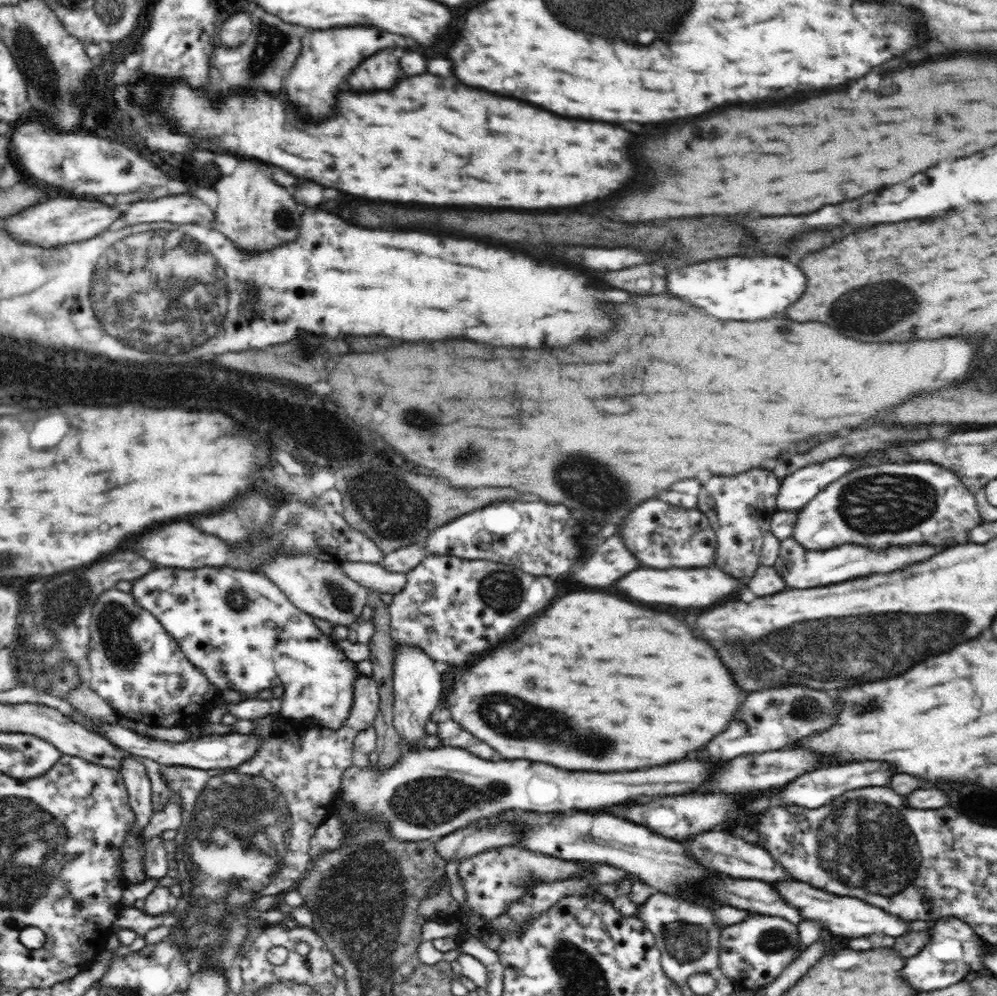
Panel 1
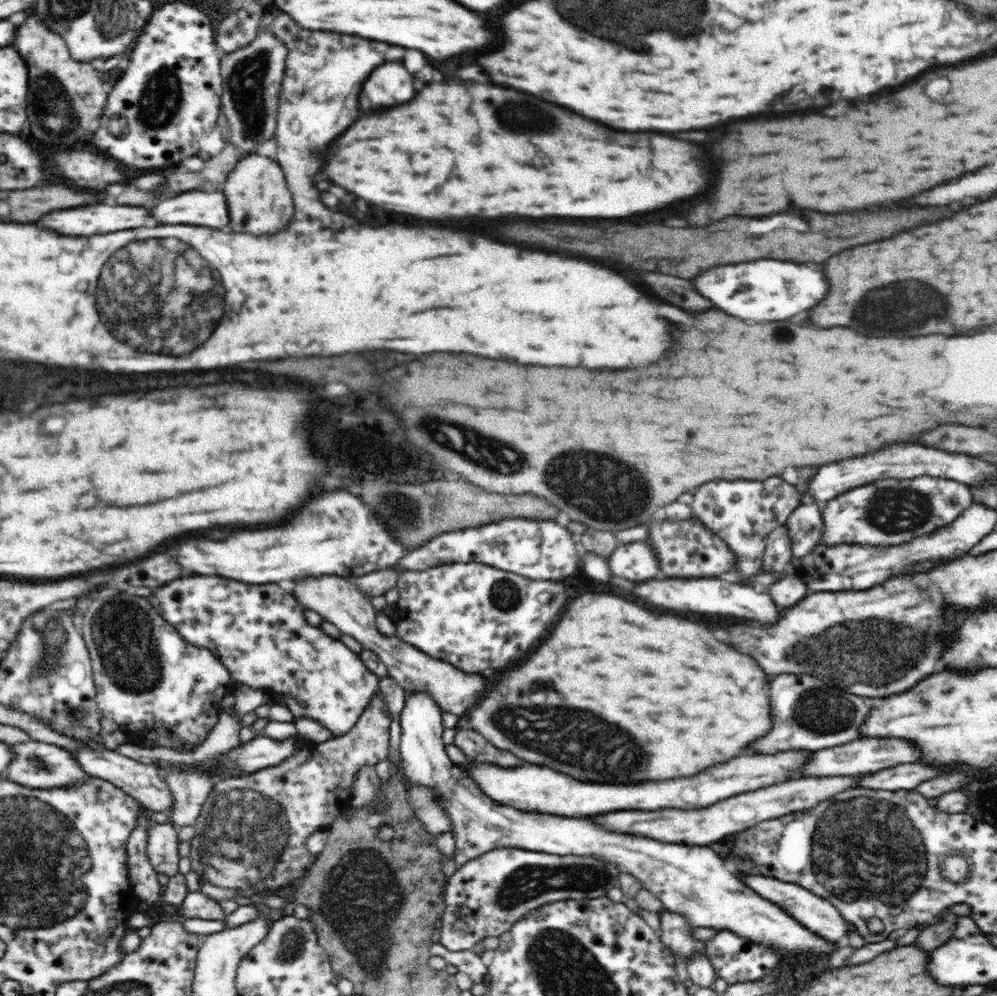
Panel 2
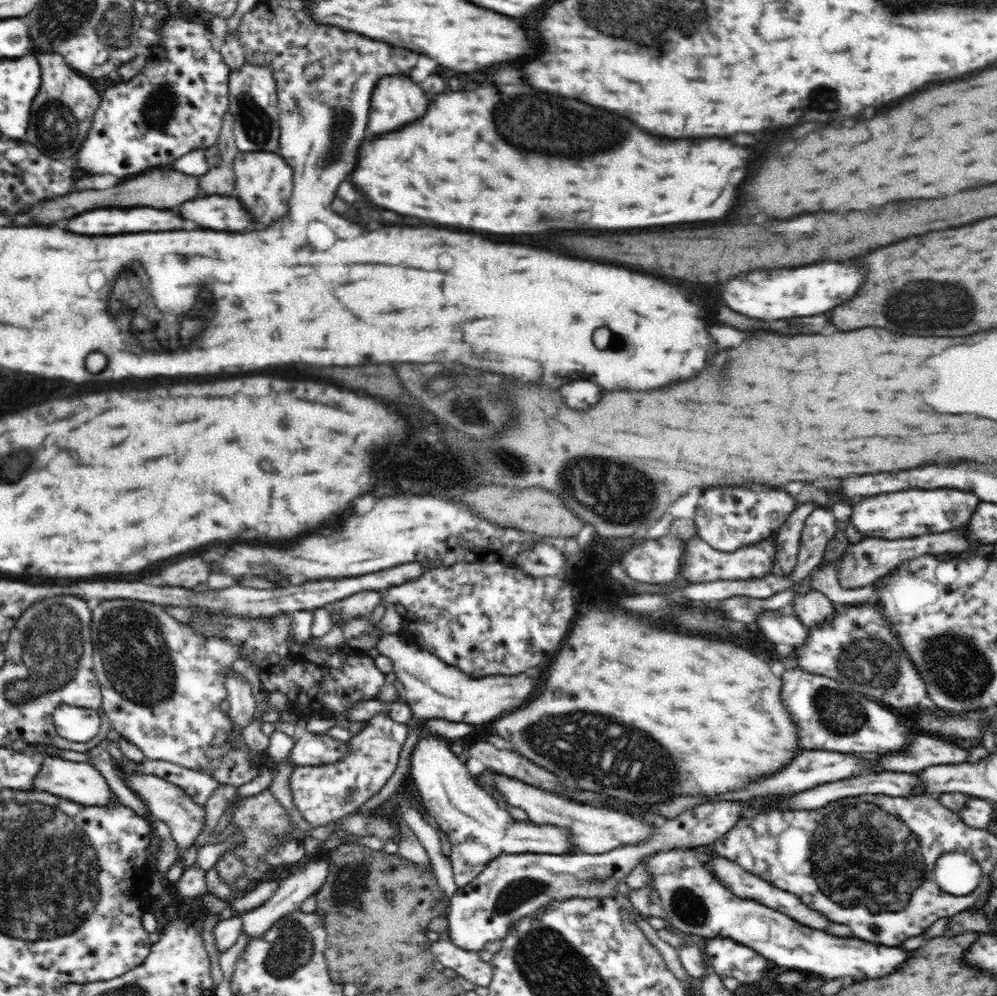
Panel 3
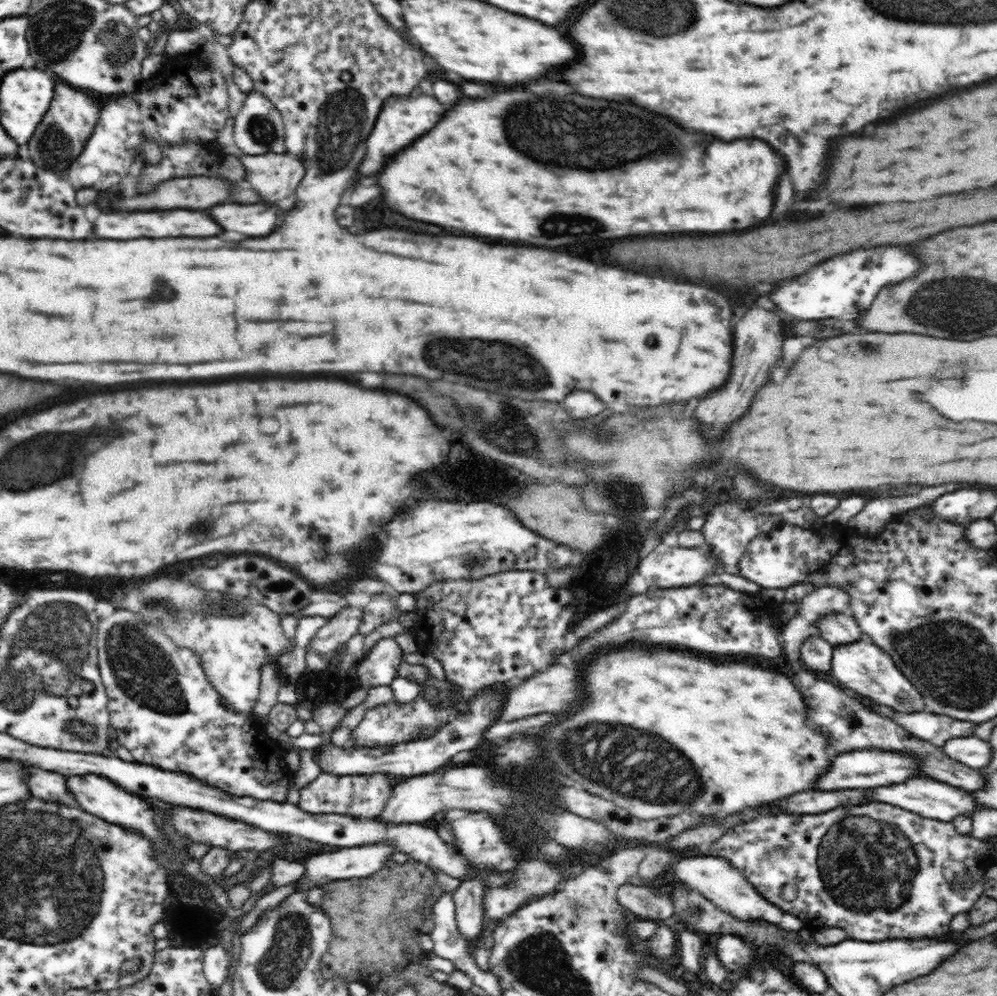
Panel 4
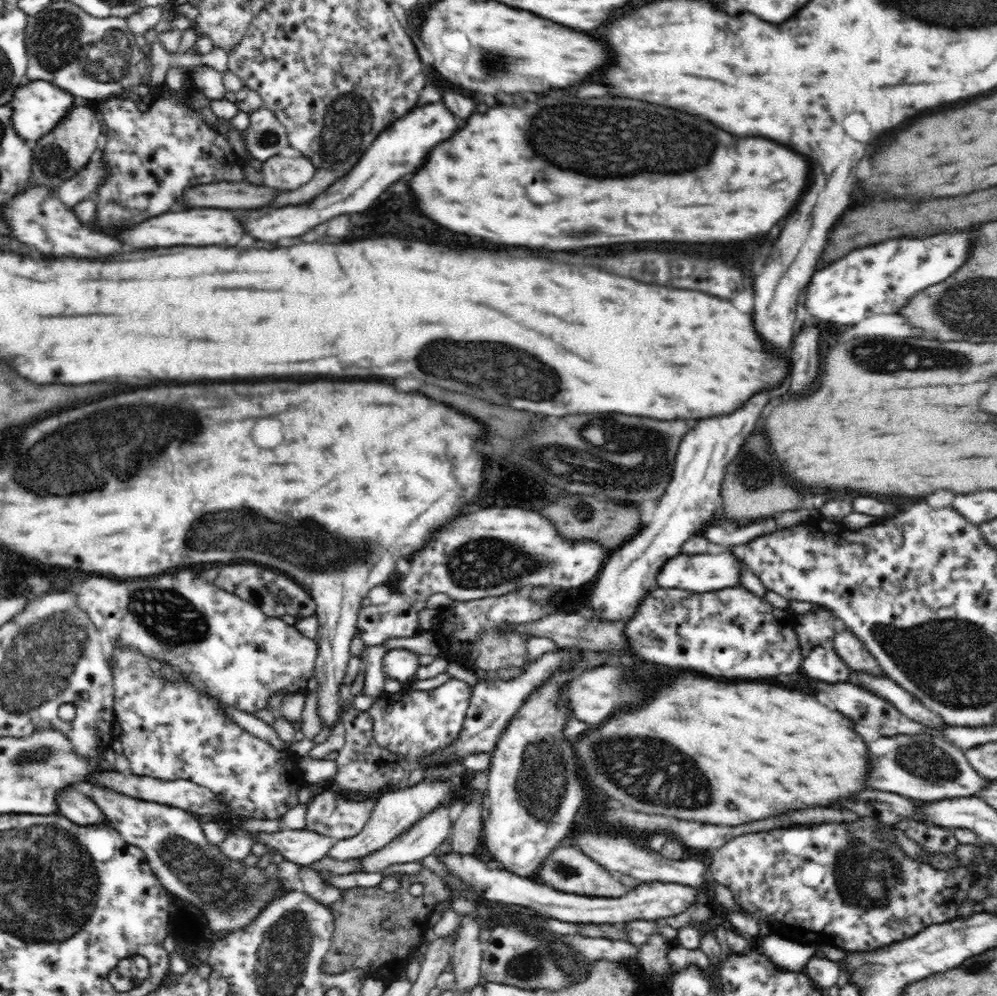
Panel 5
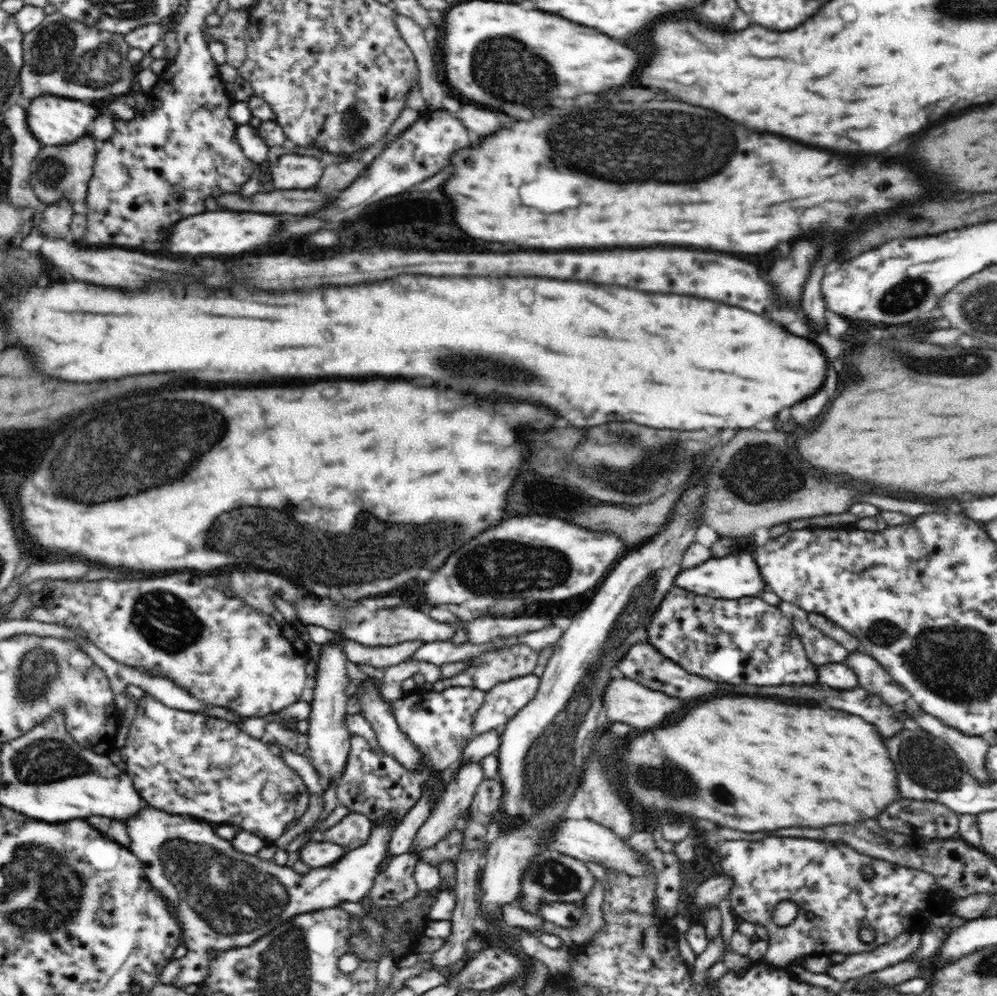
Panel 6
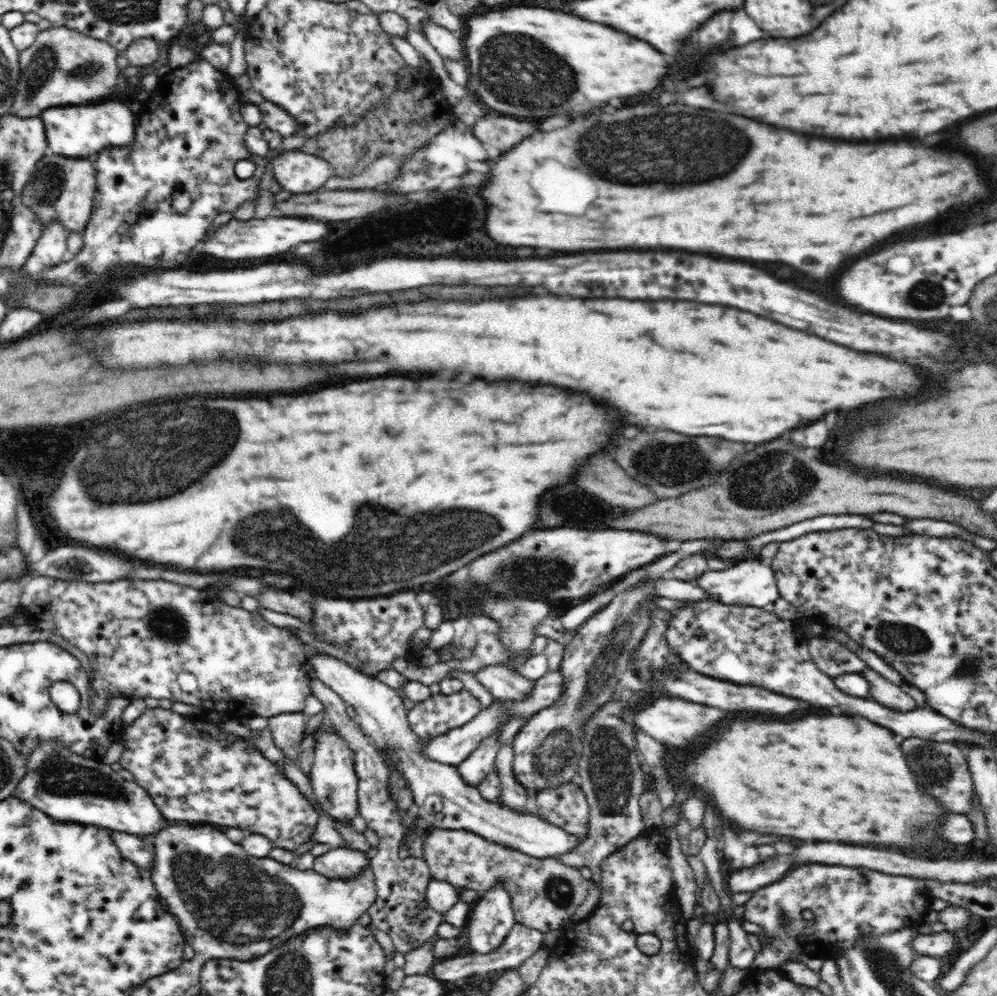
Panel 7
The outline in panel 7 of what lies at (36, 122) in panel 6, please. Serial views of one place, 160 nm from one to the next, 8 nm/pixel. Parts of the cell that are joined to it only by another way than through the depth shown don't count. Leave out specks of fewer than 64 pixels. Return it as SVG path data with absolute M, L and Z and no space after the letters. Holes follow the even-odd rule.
M104 102L98 106L56 106L44 110L40 118L45 127L48 152L68 159L88 159L94 154L106 151L107 148L130 147L135 142L134 121L137 115L130 111L127 104L120 102Z

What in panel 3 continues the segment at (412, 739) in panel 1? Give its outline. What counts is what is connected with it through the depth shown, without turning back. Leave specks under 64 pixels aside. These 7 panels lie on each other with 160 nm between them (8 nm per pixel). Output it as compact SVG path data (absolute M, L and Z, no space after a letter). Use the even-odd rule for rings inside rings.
M422 726L422 732L418 733L419 741L411 753L409 759L410 776L422 798L421 804L424 810L432 818L435 818L438 828L446 833L451 843L451 855L449 856L453 868L453 877L457 889L464 889L471 884L484 870L484 866L498 858L500 854L564 854L572 848L568 832L565 828L557 826L546 826L545 824L534 824L527 821L516 821L512 818L511 811L505 806L500 805L492 797L492 794L482 788L475 778L470 774L464 759L452 753L449 740L444 740L438 734L429 734ZM672 848L666 852L656 852L640 863L644 863L650 871L651 886L663 901L668 927L678 933L696 934L706 939L732 939L753 948L764 958L774 960L778 966L802 972L816 972L818 977L824 976L828 980L876 980L896 972L908 958L908 951L899 946L878 946L854 936L836 938L825 930L805 927L782 912L758 904L755 900L742 900L734 896L734 893L711 873L709 862L698 859L695 848Z

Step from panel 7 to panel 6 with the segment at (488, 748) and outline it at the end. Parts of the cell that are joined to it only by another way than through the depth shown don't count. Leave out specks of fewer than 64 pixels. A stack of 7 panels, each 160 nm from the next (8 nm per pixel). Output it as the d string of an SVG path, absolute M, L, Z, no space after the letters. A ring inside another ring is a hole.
M466 761L459 765L455 774L446 784L442 798L438 800L438 804L431 808L428 820L420 826L420 830L418 830L418 834L416 834L416 838L414 838L414 842L412 842L412 846L410 846L408 852L420 856L424 849L433 847L438 840L443 839L443 836L446 836L456 828L460 828L463 823L460 818L468 811L468 808L470 808L475 791L484 779L484 769L483 765L480 765L480 763Z

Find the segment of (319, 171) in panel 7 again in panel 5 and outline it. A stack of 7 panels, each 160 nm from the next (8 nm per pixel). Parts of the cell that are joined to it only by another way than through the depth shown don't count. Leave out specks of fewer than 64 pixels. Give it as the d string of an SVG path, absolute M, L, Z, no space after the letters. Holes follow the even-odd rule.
M281 155L272 156L263 162L261 167L263 184L268 188L292 191L301 188L316 174L316 165L308 158L284 158Z

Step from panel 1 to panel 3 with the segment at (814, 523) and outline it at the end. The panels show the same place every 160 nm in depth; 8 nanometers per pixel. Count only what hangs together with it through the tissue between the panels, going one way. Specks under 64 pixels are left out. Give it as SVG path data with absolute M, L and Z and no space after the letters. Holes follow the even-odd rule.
M956 488L938 490L906 490L894 494L880 494L876 498L864 498L854 504L851 523L858 533L866 537L900 539L918 537L932 533L943 533L960 529L970 522L981 498L972 492L962 492Z

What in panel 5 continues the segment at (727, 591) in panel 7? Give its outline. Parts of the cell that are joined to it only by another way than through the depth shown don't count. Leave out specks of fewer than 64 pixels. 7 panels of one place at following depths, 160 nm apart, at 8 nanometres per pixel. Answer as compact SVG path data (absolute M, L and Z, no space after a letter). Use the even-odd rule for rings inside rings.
M730 551L708 554L680 553L670 558L658 572L656 581L662 588L680 588L690 592L716 592L722 588L734 588L740 585L740 572L744 562Z

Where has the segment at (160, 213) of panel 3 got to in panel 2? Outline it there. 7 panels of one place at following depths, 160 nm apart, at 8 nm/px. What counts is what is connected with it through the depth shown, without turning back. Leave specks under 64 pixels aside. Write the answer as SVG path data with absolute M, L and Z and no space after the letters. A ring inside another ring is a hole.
M96 204L96 206L84 206L84 208L72 208L72 210L54 210L40 220L36 225L60 232L64 236L94 236L94 234L108 234L118 230L132 230L142 226L158 226L158 222L150 216L148 208L140 206L108 206L108 204Z

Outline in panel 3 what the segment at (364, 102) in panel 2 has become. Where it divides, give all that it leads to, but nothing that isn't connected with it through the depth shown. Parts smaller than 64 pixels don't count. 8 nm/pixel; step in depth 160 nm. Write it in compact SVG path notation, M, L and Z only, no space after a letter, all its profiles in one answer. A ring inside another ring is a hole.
M388 76L376 84L372 92L372 108L368 120L368 134L380 136L394 132L418 118L428 110L428 98L418 84L410 78Z

